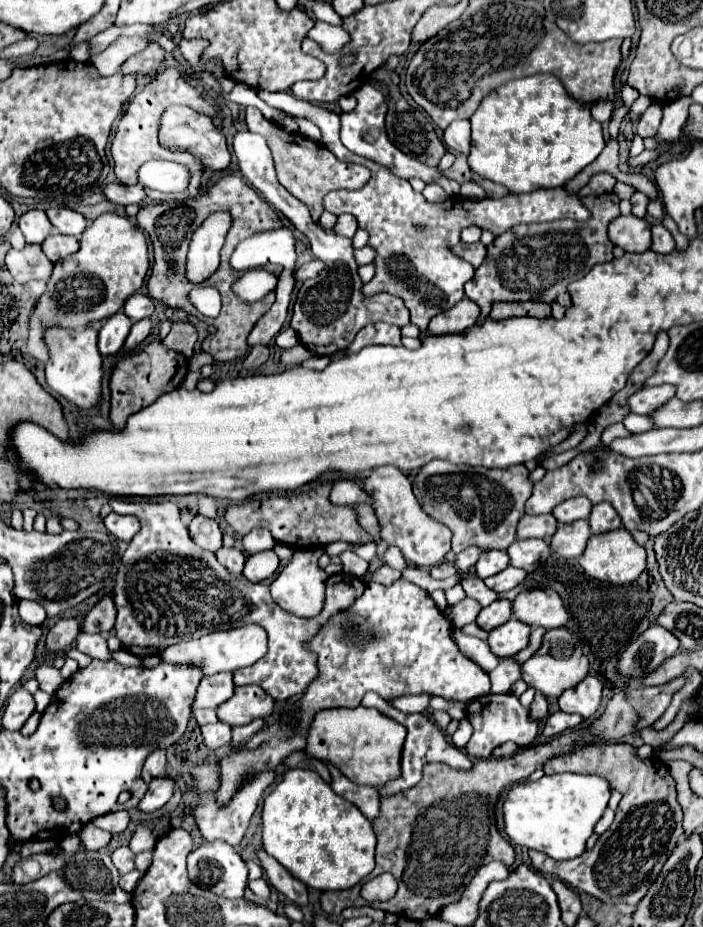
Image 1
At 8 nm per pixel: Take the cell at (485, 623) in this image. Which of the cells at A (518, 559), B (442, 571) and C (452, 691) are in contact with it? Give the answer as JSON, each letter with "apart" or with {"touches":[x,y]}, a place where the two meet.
{"A":"apart","B":"apart","C":"apart"}

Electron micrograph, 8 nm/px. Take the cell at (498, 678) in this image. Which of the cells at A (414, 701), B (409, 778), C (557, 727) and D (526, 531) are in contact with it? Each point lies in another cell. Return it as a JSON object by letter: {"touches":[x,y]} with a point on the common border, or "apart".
{"A":"apart","B":"apart","C":"apart","D":"apart"}

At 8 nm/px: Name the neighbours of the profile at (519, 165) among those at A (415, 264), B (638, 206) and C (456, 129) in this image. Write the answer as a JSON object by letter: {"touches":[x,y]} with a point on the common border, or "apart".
{"A":{"touches":[537,190]},"B":"apart","C":{"touches":[470,137]}}

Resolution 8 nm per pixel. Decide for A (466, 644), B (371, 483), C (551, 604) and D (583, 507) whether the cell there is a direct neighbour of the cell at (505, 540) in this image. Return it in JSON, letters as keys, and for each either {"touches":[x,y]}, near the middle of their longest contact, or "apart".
{"A":"apart","B":{"touches":[431,516]},"C":"apart","D":"apart"}

